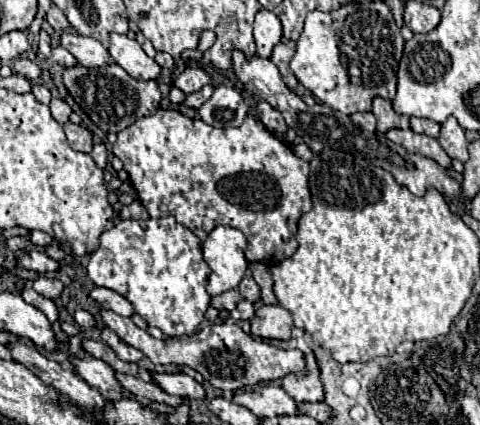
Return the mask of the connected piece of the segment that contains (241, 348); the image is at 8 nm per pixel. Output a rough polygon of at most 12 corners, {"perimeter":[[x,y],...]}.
{"perimeter":[[109,309],[105,327],[155,365],[189,365],[221,391],[305,369],[301,351],[211,323],[155,339]]}

